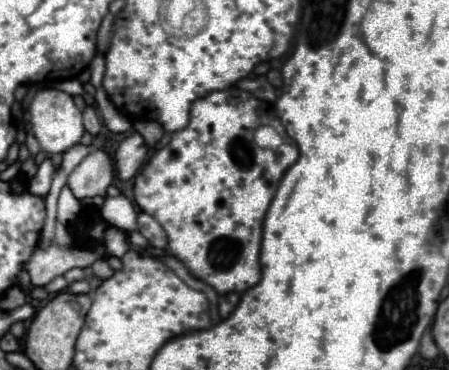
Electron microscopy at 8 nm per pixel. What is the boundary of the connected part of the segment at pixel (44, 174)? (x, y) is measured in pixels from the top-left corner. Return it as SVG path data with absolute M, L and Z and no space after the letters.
M44 157L44 161L40 163L40 167L38 167L38 173L30 179L30 191L34 193L34 195L40 195L40 197L46 197L46 193L48 193L48 189L50 189L50 181L52 181L52 175L54 175L54 165L52 165L52 161L48 159L48 157Z

